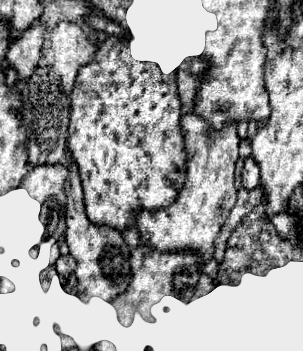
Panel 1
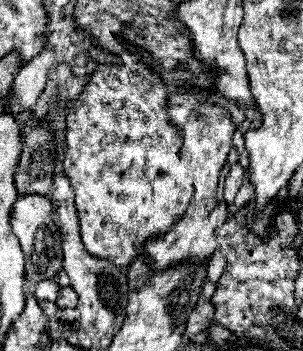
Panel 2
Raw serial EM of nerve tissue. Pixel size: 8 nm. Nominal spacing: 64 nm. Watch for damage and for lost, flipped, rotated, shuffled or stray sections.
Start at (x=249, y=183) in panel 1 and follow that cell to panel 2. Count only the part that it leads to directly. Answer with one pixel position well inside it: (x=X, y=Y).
(x=234, y=181)

